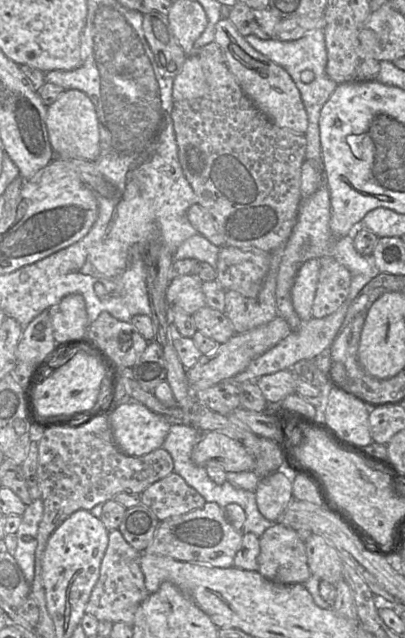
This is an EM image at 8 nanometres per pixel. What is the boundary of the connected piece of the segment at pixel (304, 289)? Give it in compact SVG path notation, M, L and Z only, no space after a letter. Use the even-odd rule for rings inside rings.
M319 259L305 261L299 268L291 288L291 300L295 312L302 321L312 317L312 305L320 274Z

